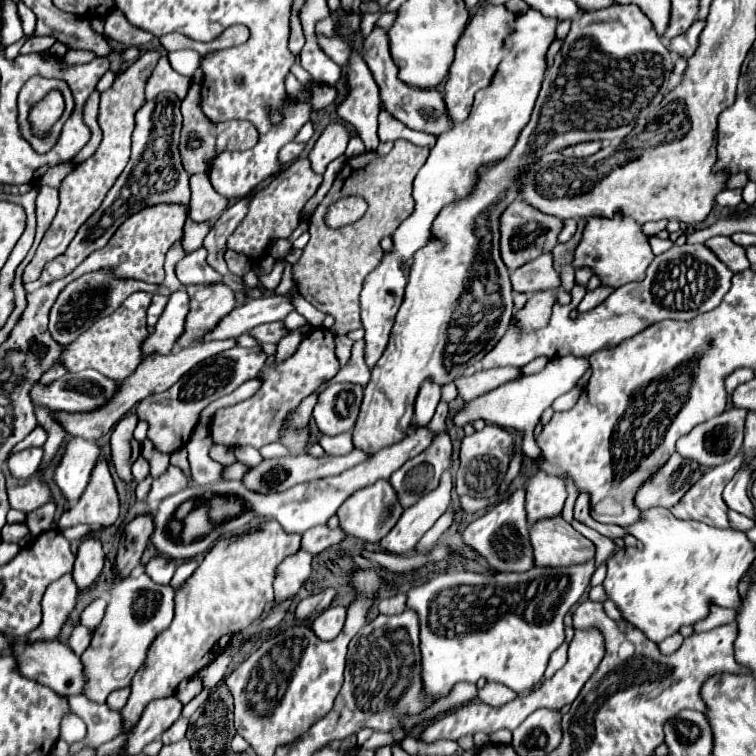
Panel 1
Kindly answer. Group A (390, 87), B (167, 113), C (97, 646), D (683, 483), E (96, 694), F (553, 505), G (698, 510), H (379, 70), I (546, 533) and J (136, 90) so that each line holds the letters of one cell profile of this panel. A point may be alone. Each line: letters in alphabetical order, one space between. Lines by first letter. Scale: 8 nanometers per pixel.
A H
B
C E
D
F
G
I
J

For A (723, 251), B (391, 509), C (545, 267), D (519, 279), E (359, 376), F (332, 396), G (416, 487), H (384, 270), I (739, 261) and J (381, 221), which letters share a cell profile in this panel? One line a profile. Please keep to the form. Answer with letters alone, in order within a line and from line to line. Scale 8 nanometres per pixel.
A I
B
C D
E
F
G
H
J

